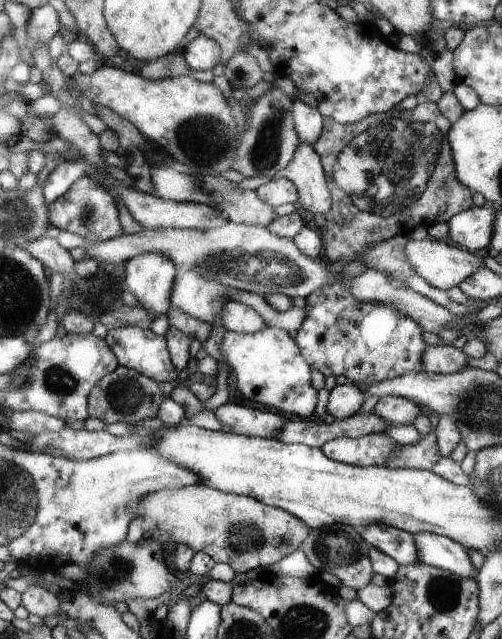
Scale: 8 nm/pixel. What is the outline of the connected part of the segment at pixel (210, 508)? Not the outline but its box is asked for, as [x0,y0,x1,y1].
[135,485,311,574]

